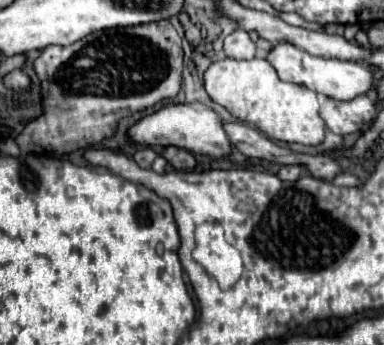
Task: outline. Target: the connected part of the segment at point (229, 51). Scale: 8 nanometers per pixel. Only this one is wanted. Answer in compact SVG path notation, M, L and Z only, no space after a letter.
M234 31L224 39L224 53L230 59L252 59L254 47L256 45L246 31Z

